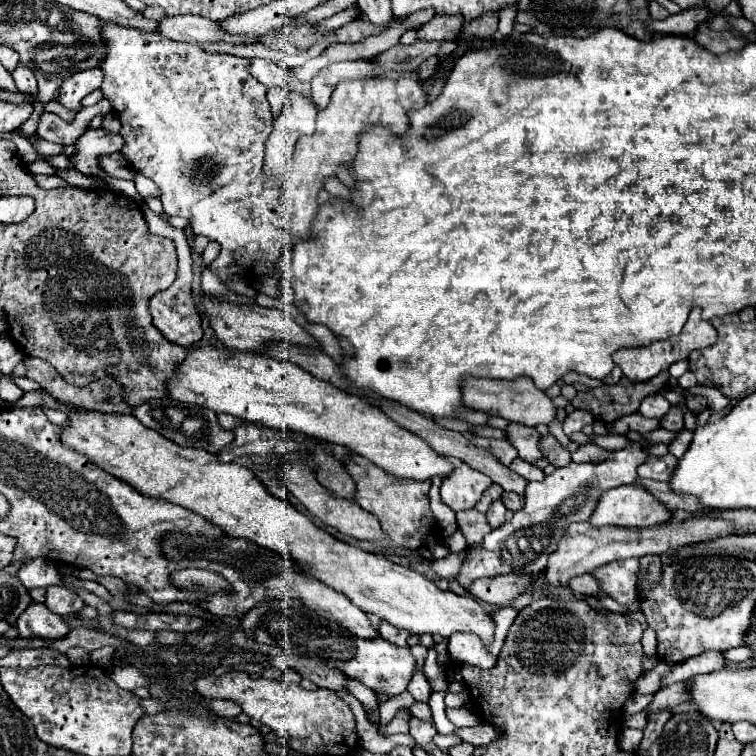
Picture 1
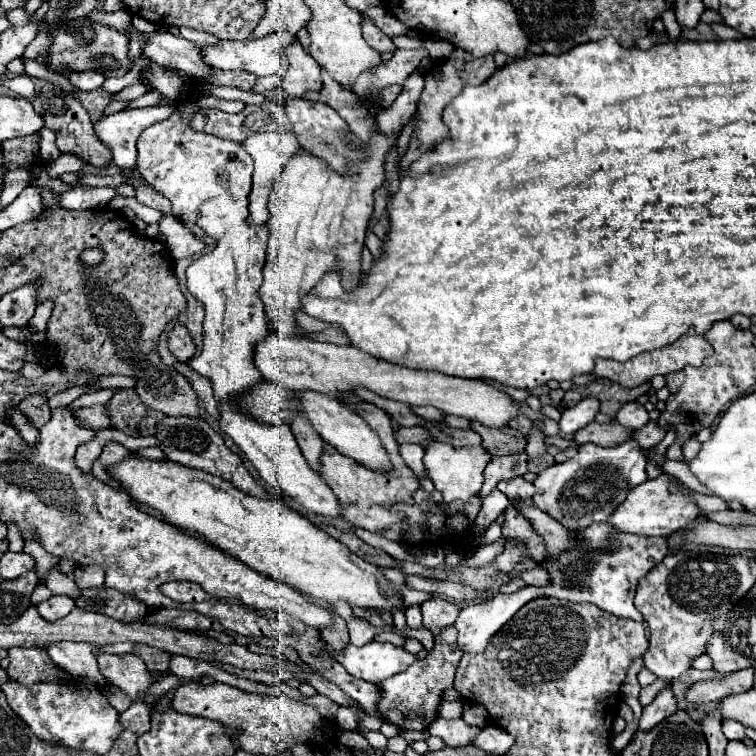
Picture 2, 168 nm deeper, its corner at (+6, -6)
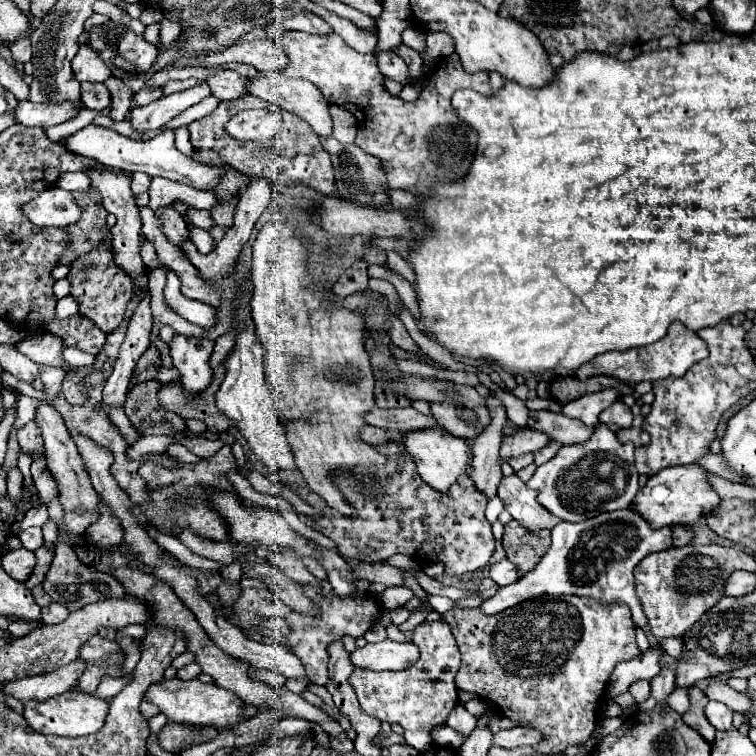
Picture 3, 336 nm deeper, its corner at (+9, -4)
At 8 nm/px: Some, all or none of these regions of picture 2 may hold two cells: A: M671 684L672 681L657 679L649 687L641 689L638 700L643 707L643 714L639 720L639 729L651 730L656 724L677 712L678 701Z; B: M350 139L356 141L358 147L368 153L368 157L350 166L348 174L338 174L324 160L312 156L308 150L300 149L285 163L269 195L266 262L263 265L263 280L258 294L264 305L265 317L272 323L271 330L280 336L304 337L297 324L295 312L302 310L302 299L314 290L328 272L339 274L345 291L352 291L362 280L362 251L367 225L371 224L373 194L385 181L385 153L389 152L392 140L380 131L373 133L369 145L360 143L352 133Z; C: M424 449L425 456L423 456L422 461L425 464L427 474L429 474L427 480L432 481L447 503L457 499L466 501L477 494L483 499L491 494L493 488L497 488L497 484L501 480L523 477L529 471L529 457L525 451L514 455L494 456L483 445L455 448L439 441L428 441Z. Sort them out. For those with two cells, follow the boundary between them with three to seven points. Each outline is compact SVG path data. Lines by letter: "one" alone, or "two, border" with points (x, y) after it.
A: two, border (670, 687), (666, 685), (643, 707)
B: one
C: two, border (493, 455), (482, 471), (483, 479), (479, 494)

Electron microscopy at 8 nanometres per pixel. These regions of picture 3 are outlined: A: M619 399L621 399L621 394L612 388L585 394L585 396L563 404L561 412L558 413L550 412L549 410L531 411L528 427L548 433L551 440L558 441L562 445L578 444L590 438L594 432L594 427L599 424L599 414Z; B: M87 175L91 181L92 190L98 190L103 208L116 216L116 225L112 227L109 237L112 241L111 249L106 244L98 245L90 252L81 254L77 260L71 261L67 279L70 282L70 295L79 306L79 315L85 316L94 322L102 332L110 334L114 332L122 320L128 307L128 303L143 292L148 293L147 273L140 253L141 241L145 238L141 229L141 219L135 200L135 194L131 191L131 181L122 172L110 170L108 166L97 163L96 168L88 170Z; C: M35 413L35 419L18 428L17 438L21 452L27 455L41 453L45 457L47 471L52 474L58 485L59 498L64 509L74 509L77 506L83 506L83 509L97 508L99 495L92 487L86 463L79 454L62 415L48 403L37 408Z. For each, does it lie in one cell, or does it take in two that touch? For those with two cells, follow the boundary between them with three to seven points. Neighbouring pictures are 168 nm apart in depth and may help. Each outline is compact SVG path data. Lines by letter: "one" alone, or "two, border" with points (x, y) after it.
A: two, border (561, 410), (568, 417), (575, 418), (593, 427)
B: two, border (112, 248), (113, 260), (134, 278), (142, 292)
C: two, border (35, 419), (41, 432), (43, 453)

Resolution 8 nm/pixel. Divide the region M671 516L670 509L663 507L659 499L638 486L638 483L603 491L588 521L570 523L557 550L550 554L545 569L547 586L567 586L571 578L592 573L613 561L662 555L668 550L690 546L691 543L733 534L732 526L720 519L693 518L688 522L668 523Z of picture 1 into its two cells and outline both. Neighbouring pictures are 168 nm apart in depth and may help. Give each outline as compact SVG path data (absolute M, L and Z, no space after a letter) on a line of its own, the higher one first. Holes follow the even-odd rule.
M631 483L603 491L603 494L600 494L599 501L596 502L591 517L588 518L588 522L595 528L602 526L644 528L668 523L671 516L670 509L663 507L659 499L653 497L643 487L638 486L638 483Z
M693 518L681 523L662 523L644 528L621 528L616 526L602 526L595 528L588 521L570 523L566 528L563 540L559 542L557 550L550 554L545 569L547 586L567 586L571 578L585 573L592 573L613 561L622 561L631 557L646 555L662 555L668 550L690 546L691 543L704 542L714 538L732 536L732 526L726 521L711 518Z

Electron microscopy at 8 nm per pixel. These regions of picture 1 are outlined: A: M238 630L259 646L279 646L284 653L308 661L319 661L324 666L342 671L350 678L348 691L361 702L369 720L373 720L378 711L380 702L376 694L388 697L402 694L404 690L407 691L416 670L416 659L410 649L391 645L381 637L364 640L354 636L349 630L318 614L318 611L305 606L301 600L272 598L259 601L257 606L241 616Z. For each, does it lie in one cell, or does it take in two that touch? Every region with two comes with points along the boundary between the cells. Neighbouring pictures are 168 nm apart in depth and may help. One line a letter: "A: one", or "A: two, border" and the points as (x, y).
A: two, border (350, 679), (360, 681), (376, 693)

